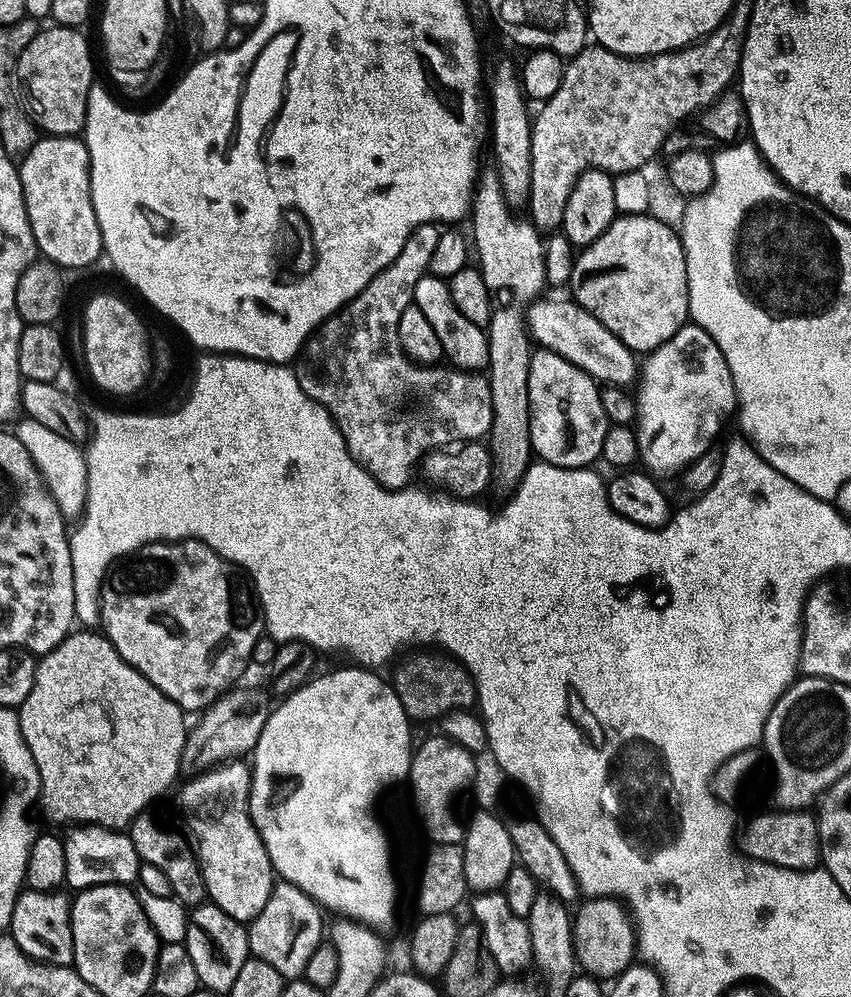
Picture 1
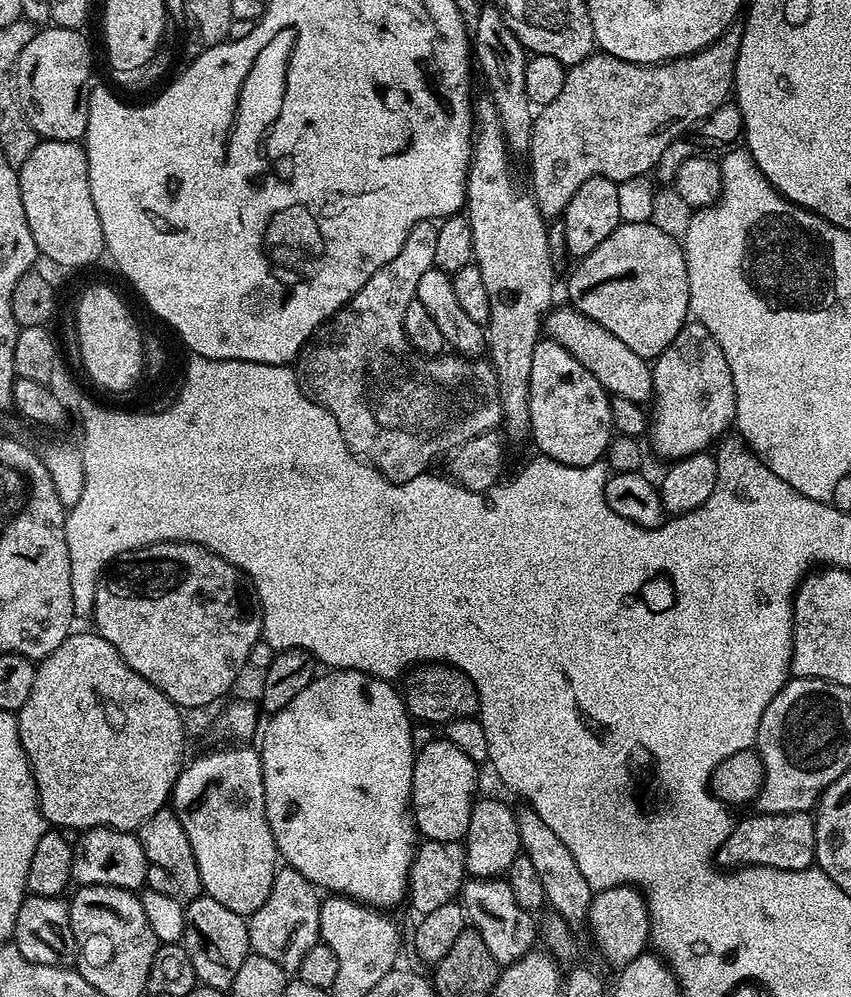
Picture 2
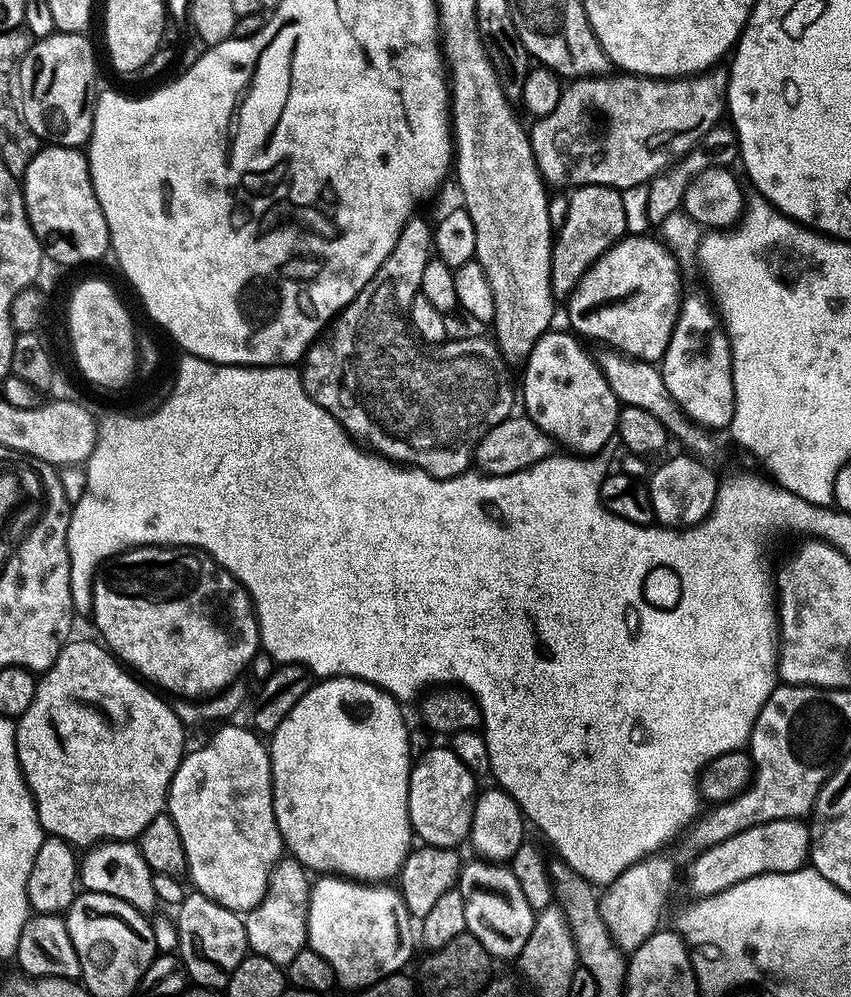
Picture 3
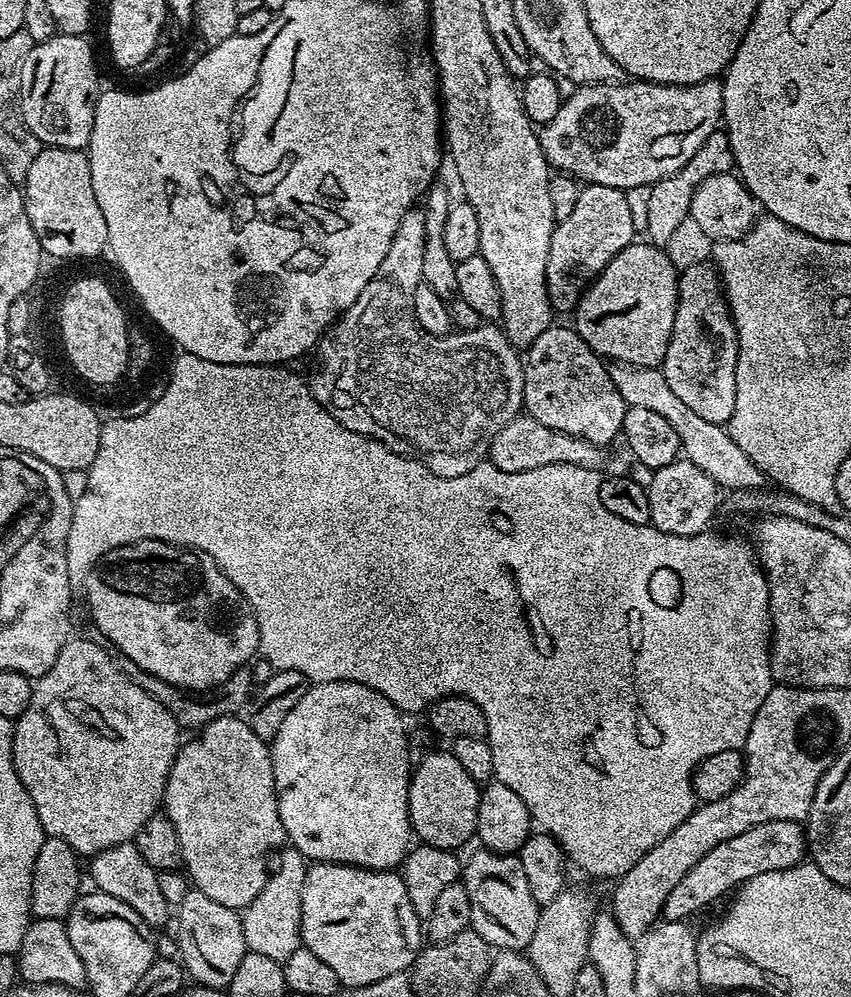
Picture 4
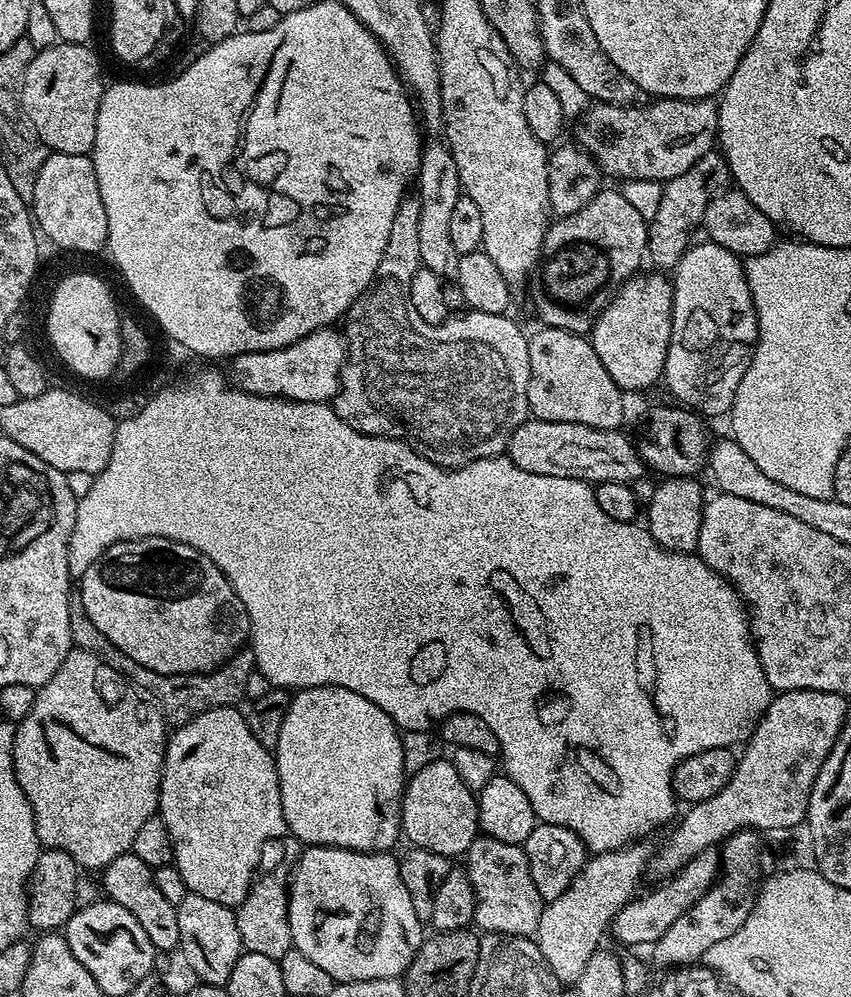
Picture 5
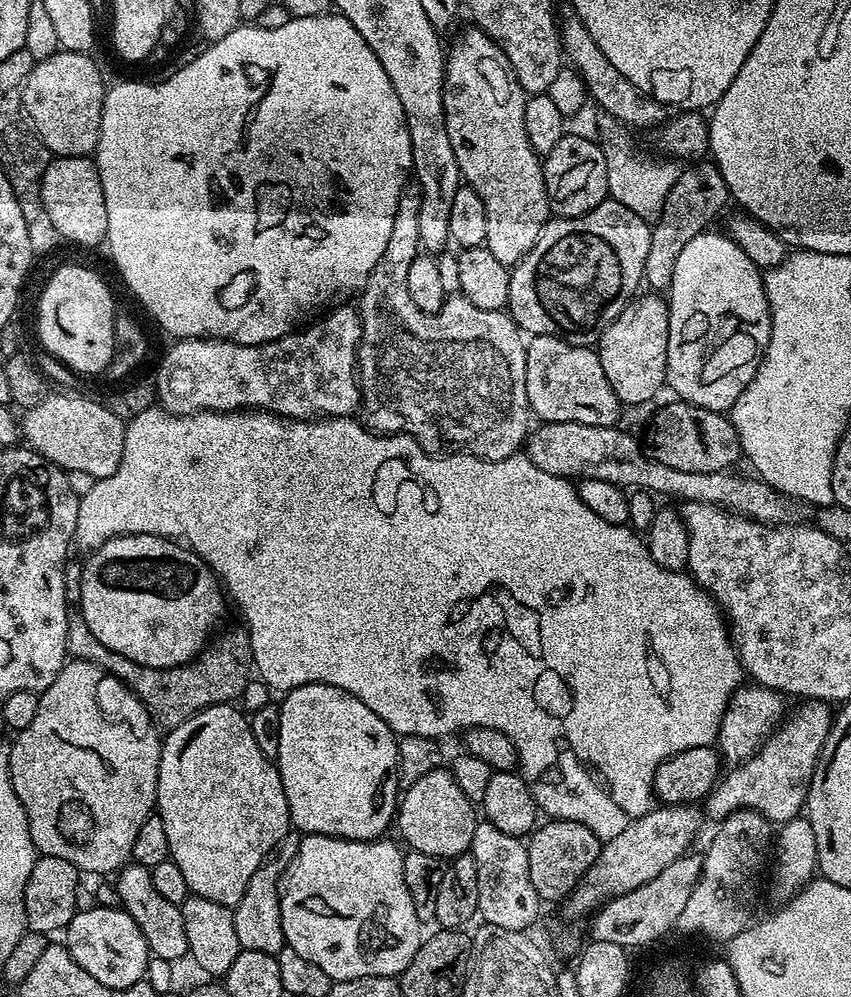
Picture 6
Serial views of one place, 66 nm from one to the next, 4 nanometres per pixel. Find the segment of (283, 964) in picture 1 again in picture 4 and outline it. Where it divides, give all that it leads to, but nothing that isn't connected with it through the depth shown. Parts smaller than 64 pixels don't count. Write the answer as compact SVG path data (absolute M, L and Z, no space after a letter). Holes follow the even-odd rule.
M291 846L285 847L279 856L280 865L277 868L275 865L269 871L264 889L260 891L258 898L254 898L254 902L250 902L242 909L240 921L248 951L283 962L286 958L290 958L290 954L294 954L294 950L302 947L300 919L302 918L306 858Z

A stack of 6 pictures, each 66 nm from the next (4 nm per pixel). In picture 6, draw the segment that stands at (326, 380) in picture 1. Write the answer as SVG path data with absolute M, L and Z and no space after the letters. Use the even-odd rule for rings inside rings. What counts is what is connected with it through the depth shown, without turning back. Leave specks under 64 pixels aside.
M405 187L403 194L398 198L398 210L394 210L394 226L390 229L386 250L382 250L382 258L378 258L378 266L374 266L367 284L364 285L358 296L360 323L364 326L364 332L360 335L360 348L356 351L356 367L360 381L359 411L364 412L363 423L376 434L412 436L418 442L418 446L422 446L422 450L426 450L429 456L477 456L483 460L505 460L517 455L530 435L530 427L528 428L530 409L526 398L526 350L528 345L525 333L520 331L519 326L512 321L507 311L482 310L474 306L474 302L470 302L461 295L447 297L443 306L436 312L423 312L418 310L418 306L414 306L414 298L410 298L410 290L406 290L406 274L410 274L410 262L421 251L418 238L418 212L421 210L423 206L419 187Z

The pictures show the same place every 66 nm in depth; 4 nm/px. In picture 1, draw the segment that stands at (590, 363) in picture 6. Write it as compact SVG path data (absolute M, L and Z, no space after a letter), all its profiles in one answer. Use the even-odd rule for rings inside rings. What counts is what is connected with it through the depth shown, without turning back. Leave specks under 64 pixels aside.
M547 350L533 351L528 379L530 438L533 453L543 463L559 468L587 468L595 465L595 460L597 462L601 459L602 446L610 425L606 418L606 410L602 410L600 389L601 385L593 380L590 374L574 366L574 362L566 362L566 358Z

